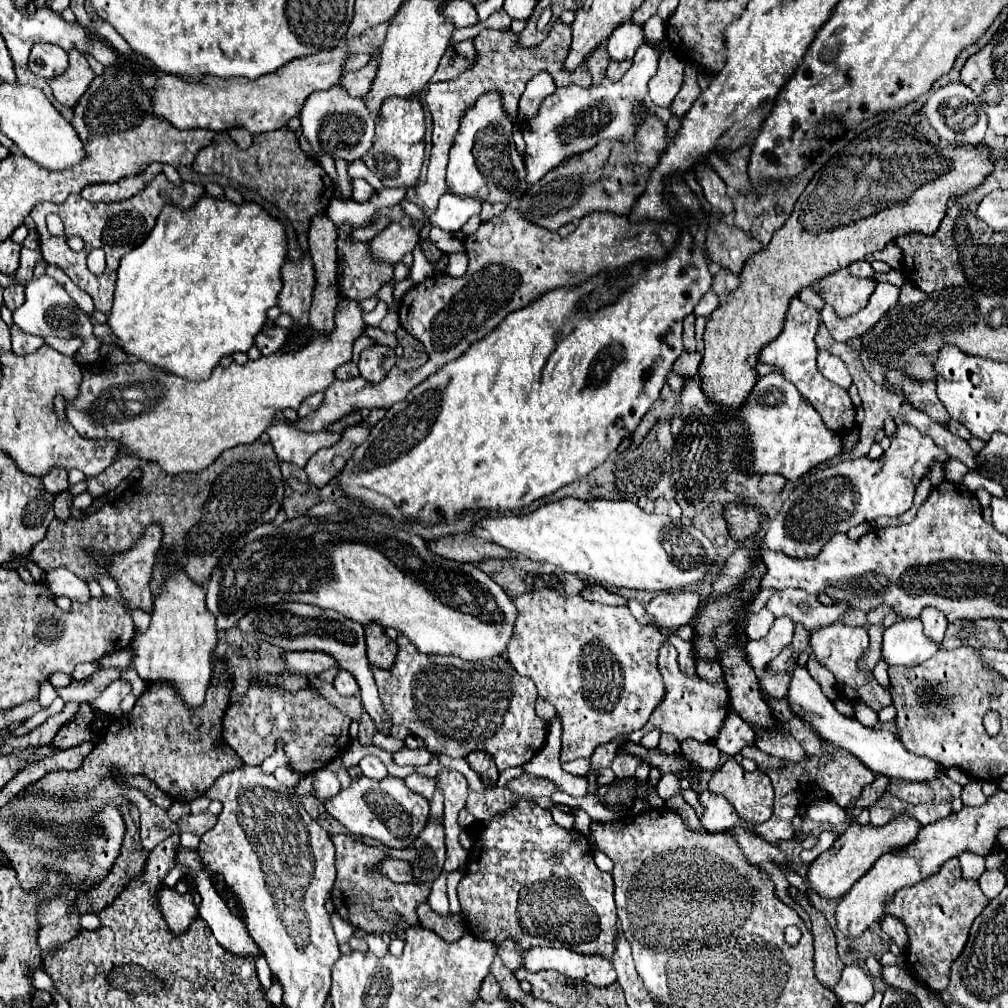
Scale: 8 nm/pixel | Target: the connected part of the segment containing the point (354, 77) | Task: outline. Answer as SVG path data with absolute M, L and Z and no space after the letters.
M373 58L365 68L357 70L357 72L343 74L343 80L339 84L341 84L341 88L345 88L345 92L349 92L349 96L363 98L371 90L375 72L377 72L377 58Z

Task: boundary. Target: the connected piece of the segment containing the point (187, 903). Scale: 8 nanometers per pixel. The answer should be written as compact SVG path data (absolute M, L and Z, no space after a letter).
M159 888L157 890L157 906L161 908L161 914L165 916L165 922L169 924L169 930L175 936L181 936L181 932L189 930L189 924L199 916L197 906L193 904L193 896L179 894L173 888Z

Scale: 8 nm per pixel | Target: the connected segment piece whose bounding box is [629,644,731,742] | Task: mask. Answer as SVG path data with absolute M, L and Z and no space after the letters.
M663 644L659 650L659 672L663 676L663 684L665 684L665 700L661 700L661 704L653 710L649 722L633 732L629 736L629 740L639 742L647 732L651 730L661 730L663 734L671 734L677 738L677 742L683 742L687 738L693 738L697 742L715 742L715 738L721 732L721 726L727 720L729 714L729 690L725 680L719 682L711 682L705 680L701 676L687 676L681 672L679 664L677 664L677 650L669 644Z

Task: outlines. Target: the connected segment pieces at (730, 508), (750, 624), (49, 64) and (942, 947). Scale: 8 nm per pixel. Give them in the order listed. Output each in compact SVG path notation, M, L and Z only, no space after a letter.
M727 504L725 506L725 518L729 524L729 532L735 540L745 540L757 534L763 514L757 512L751 506L743 504Z
M765 608L759 610L759 612L755 612L755 614L751 614L751 616L747 616L745 628L743 628L743 636L747 640L759 640L759 638L763 638L769 632L773 620L775 620L773 614L769 610L765 610Z
M35 44L29 56L29 70L41 78L55 78L67 68L67 52L57 44Z
M957 858L945 862L935 876L919 882L917 886L895 892L895 896L887 904L887 912L907 924L907 968L917 980L937 990L943 990L947 986L949 966L961 954L973 920L983 912L987 904L989 900L981 892L977 880L965 880L961 876Z

